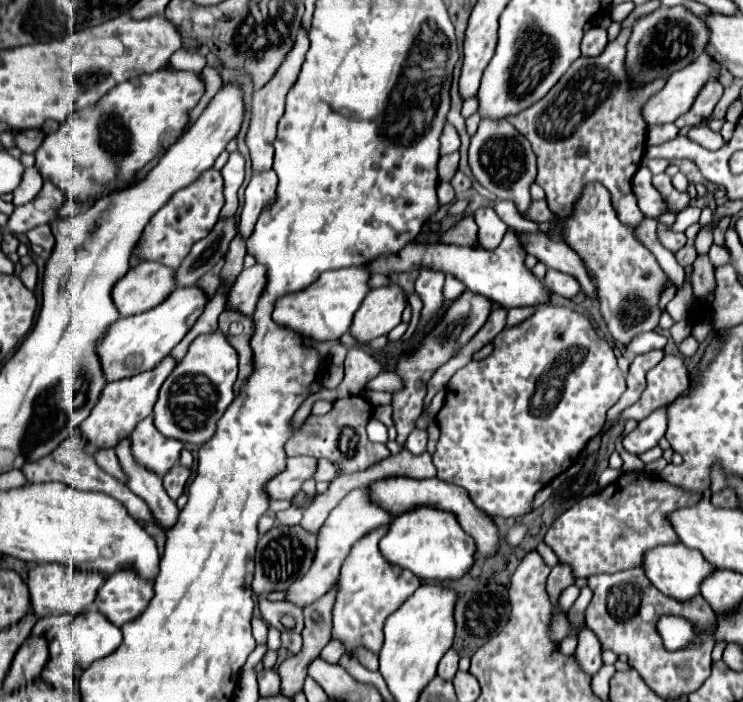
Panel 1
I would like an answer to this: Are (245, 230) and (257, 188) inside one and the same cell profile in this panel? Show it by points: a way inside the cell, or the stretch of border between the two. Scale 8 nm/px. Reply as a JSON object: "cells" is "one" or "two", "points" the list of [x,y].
{"cells":"one","points":[[249,209]]}

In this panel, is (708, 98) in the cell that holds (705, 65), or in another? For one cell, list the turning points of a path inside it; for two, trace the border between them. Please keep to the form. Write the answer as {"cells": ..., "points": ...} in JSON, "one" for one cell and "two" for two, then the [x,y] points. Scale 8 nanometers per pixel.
{"cells":"two","points":[[674,123],[682,114],[685,114],[692,108],[697,95],[701,92],[701,87],[704,87],[705,83],[708,83],[710,80],[719,81]]}

